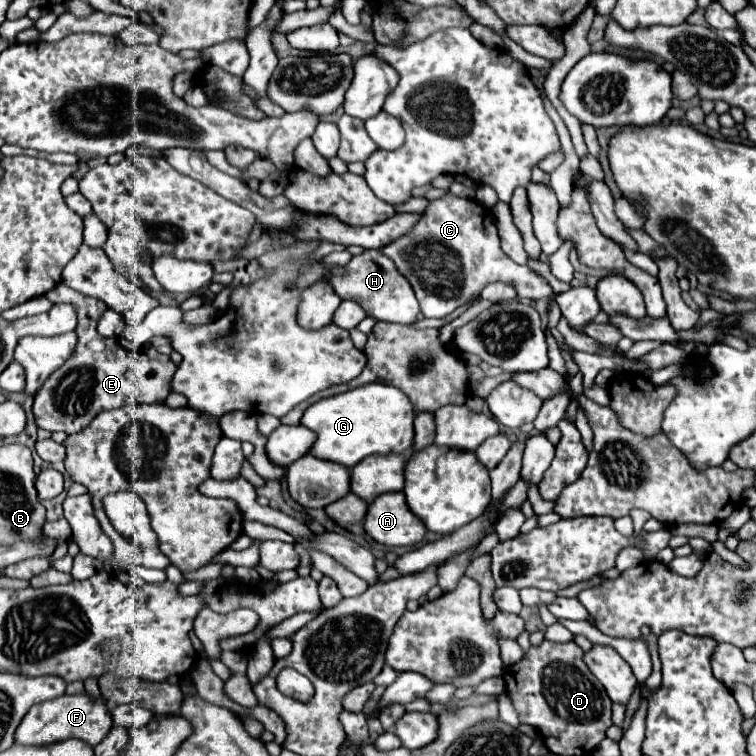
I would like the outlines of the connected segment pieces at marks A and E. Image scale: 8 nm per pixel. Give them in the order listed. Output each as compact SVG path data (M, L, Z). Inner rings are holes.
M403 492L381 494L369 504L363 520L365 532L385 546L415 546L425 536L425 526L405 504Z
M59 282L53 290L45 294L53 304L71 304L77 310L77 350L71 358L47 378L43 388L39 390L33 412L39 428L49 432L65 432L77 434L85 430L93 418L109 408L125 406L131 402L163 402L171 392L171 380L177 366L171 362L169 356L159 354L157 358L149 358L147 354L131 352L121 346L117 340L109 340L99 336L97 322L101 314L107 310L105 302L79 294L77 290Z

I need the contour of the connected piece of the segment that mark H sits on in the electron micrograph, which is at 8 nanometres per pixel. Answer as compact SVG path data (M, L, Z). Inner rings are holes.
M365 250L363 254L353 256L351 262L343 268L325 268L323 264L315 264L299 278L299 288L303 290L305 286L317 282L323 276L327 276L327 280L333 284L341 300L359 302L359 306L365 308L367 316L373 316L381 322L413 324L417 320L417 314L421 312L409 280L397 270L395 262L387 258L381 250Z

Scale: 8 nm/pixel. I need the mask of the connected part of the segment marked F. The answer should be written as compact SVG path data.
M77 694L77 696L61 696L55 700L39 702L33 706L21 720L21 724L15 730L15 744L19 746L45 746L45 744L55 744L67 738L79 738L85 740L87 744L95 746L105 738L109 728L113 726L113 720L109 716L109 708L101 702L93 702L87 694Z

